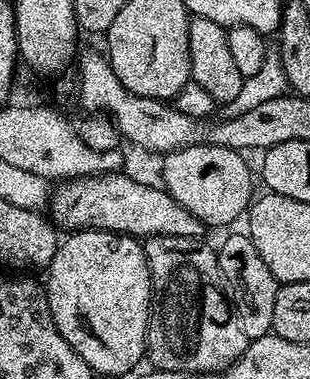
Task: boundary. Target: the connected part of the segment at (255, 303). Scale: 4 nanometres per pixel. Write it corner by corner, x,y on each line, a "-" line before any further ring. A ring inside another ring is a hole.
241,232
231,235
222,244
221,250
216,251
216,255
220,281
243,332
250,340
270,333
273,328
275,296
279,283
275,276
271,276
271,268
263,264
263,256
259,256
259,248
255,248
248,233

